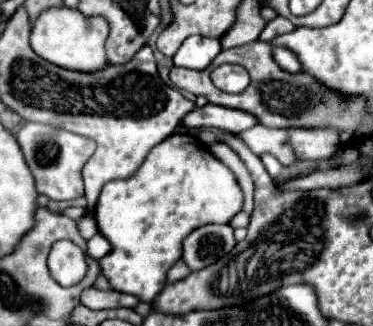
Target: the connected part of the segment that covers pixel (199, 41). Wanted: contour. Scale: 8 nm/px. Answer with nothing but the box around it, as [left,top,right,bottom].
[174,37,222,69]

